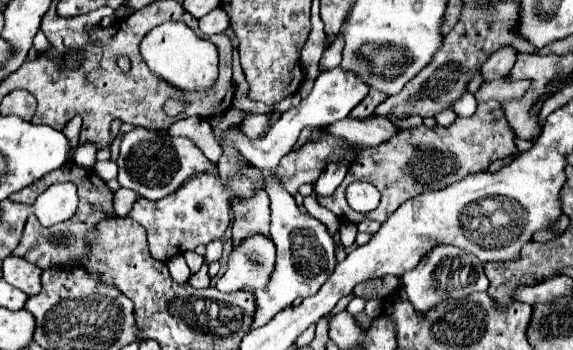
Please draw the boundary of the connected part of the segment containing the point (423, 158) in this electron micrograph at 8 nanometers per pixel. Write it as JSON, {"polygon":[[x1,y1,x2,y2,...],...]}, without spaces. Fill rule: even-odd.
{"polygon":[[494,100,480,102,478,110,472,118,458,118,448,128,438,126,438,128,430,130,430,128,420,126,420,128,412,128,412,130,400,130,398,136,394,136,392,140,388,140,376,148,364,148,358,156,358,162,350,166,344,182,336,188,336,192,332,196,320,198,320,204,326,206,328,210,332,210,338,218,354,222,354,224,360,224,364,218,386,222,386,218,408,198,414,198,414,196,422,194,424,190,440,190,452,182,462,180,470,172,488,170,488,162,506,158,510,154,518,154,518,150,514,146,514,132,510,128,510,124,506,122,502,106],[354,180,368,180,382,194,380,206,376,210,372,210,370,214,356,212,346,202,346,188]]}

